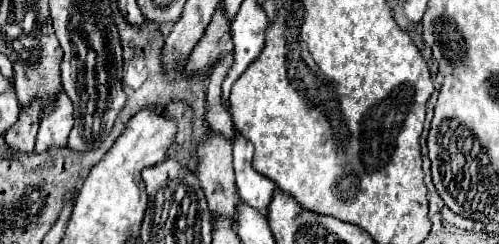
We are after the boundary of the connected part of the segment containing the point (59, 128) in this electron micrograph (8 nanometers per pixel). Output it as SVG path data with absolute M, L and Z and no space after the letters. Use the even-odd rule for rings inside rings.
M61 91L55 109L45 117L41 117L35 153L41 155L51 149L67 147L67 137L71 133L71 127L73 127L73 105L65 95L65 91Z

